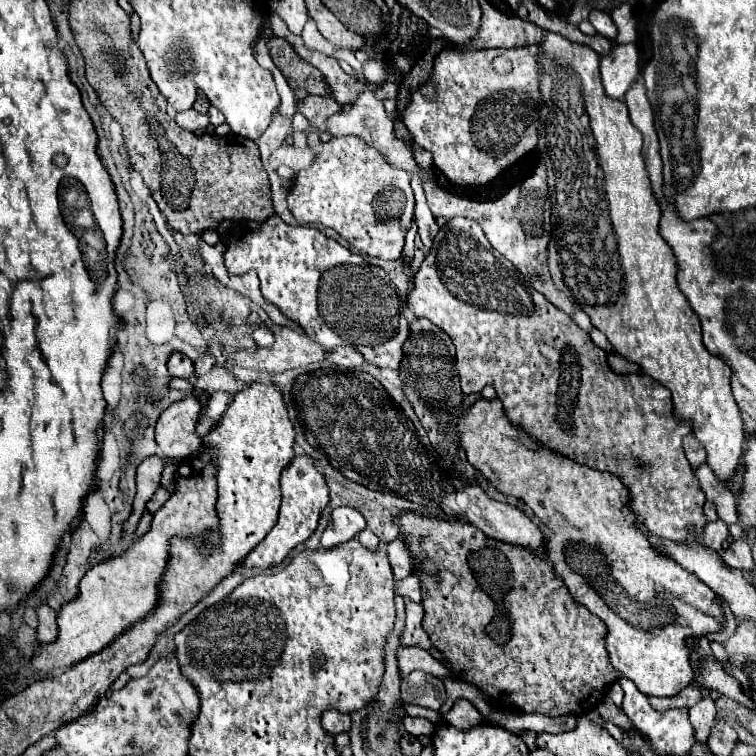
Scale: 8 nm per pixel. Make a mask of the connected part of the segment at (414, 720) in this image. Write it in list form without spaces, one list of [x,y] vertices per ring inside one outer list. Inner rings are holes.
[[[406,715],[402,719],[402,725],[406,727],[406,731],[410,735],[416,735],[416,737],[420,737],[420,735],[432,735],[434,733],[434,725],[428,719],[422,719],[422,717],[408,717]]]

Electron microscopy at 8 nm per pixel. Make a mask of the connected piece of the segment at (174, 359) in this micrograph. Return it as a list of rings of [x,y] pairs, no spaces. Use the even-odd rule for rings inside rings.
[[[172,353],[168,359],[168,371],[172,377],[192,379],[194,377],[194,363],[182,353]]]

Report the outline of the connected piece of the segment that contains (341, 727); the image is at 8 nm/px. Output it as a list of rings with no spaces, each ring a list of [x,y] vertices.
[[[326,711],[322,715],[322,725],[332,735],[338,735],[340,731],[346,731],[348,729],[348,723],[346,721],[350,721],[350,727],[352,727],[352,717],[350,715],[344,715],[340,711]]]

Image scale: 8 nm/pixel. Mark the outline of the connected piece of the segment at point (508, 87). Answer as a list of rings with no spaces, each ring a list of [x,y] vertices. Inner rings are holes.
[[[518,47],[518,49],[452,49],[442,51],[434,61],[434,79],[438,85],[438,99],[428,101],[418,91],[412,95],[410,105],[404,109],[404,125],[408,127],[412,139],[422,149],[434,155],[434,165],[446,175],[448,181],[456,185],[484,185],[492,181],[500,171],[512,167],[524,155],[528,155],[536,143],[536,121],[540,107],[538,93],[538,47]],[[496,55],[506,55],[512,61],[512,71],[500,75],[492,69],[492,59]]]

